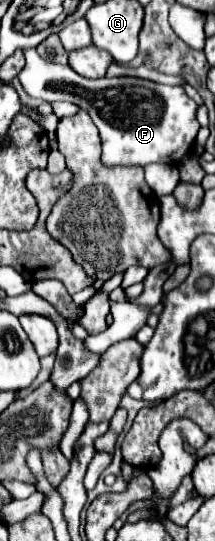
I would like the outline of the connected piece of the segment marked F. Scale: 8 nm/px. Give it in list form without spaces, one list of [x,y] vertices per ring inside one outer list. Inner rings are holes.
[[[25,48],[23,50],[23,54],[25,54],[25,60],[27,60],[27,64],[25,64],[25,68],[19,72],[19,82],[21,82],[21,86],[25,88],[25,92],[29,94],[29,96],[33,96],[33,98],[39,98],[39,100],[45,100],[45,102],[57,102],[57,100],[67,100],[67,102],[73,102],[73,104],[77,104],[77,106],[81,106],[81,108],[85,108],[85,110],[89,110],[89,116],[91,116],[91,120],[95,122],[95,126],[99,128],[99,134],[101,134],[101,142],[103,142],[103,162],[107,164],[107,166],[117,166],[117,164],[125,164],[125,166],[147,166],[147,164],[151,164],[151,162],[165,162],[165,158],[169,158],[169,160],[179,160],[181,156],[185,156],[187,152],[191,152],[193,150],[193,142],[195,142],[195,136],[197,136],[197,130],[199,130],[199,122],[197,122],[197,118],[195,118],[195,110],[197,110],[197,104],[185,94],[185,90],[181,88],[181,86],[163,86],[163,84],[157,84],[157,82],[151,82],[151,80],[141,80],[141,78],[97,78],[97,80],[85,80],[83,76],[79,76],[77,72],[73,72],[69,66],[61,66],[61,64],[55,64],[55,62],[49,62],[49,60],[45,60],[45,58],[41,58],[37,52],[35,52],[35,48]]]

